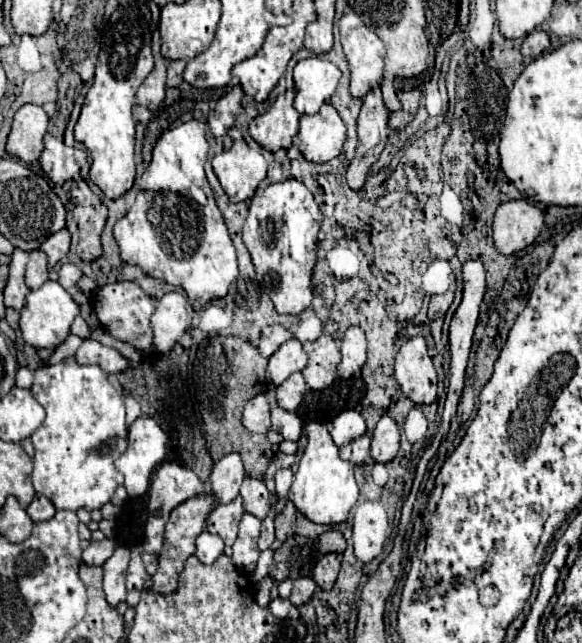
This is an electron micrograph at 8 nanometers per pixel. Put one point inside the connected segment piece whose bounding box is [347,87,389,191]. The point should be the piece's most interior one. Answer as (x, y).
(372, 127)

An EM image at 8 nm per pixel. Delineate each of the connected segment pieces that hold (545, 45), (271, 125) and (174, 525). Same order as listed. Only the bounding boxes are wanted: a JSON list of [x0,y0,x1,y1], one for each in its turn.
[[521,31,551,57],[249,93,299,153],[151,493,215,595]]

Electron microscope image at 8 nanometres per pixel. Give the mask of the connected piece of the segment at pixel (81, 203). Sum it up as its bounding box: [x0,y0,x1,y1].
[71,180,107,261]

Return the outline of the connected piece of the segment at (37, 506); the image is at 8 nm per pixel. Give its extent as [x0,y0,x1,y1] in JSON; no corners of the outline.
[27,493,55,523]

